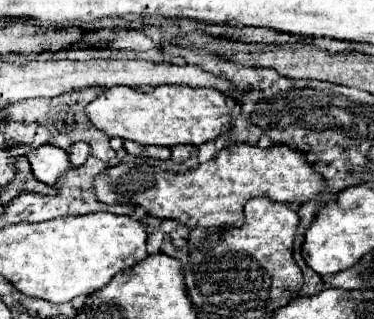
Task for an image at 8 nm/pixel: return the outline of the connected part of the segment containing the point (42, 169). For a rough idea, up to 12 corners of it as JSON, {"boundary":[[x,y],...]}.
{"boundary":[[42,144],[26,154],[34,176],[54,186],[70,168],[62,148]]}

